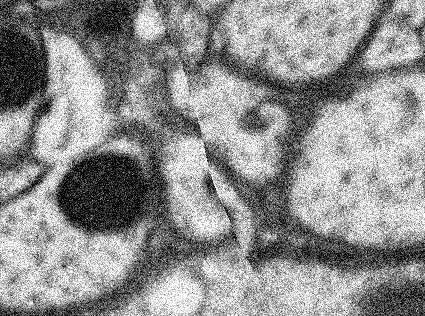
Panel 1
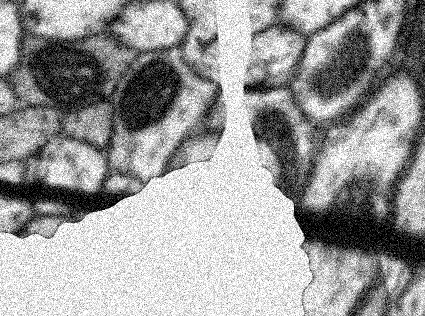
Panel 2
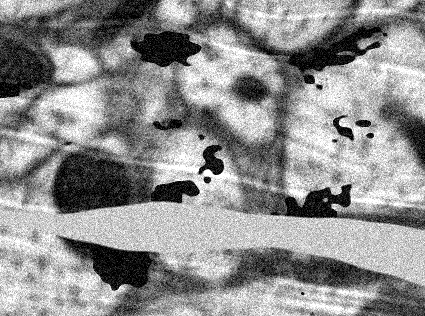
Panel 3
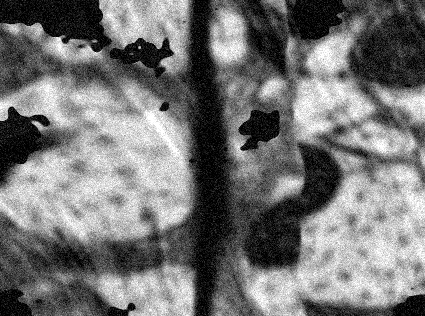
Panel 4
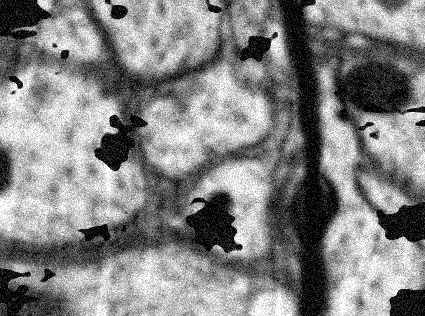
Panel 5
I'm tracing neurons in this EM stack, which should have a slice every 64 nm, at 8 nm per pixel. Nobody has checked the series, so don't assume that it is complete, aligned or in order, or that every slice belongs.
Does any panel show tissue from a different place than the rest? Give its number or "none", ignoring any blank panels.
2

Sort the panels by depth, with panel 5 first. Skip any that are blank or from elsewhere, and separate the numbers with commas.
5, 1, 3, 4

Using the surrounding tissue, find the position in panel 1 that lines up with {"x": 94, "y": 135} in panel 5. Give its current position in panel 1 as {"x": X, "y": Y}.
{"x": 346, "y": 140}

